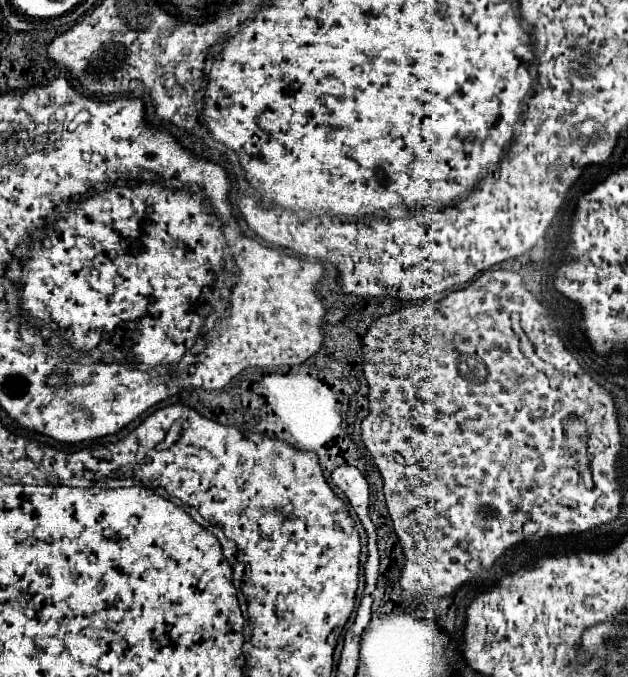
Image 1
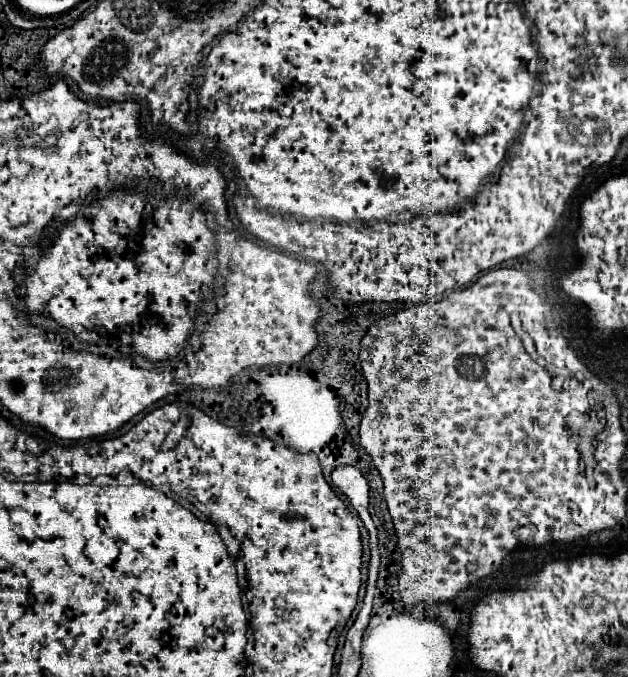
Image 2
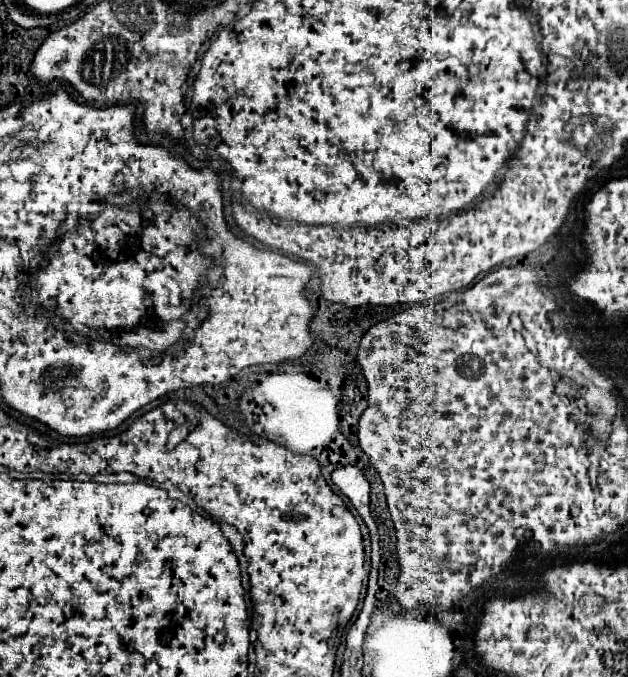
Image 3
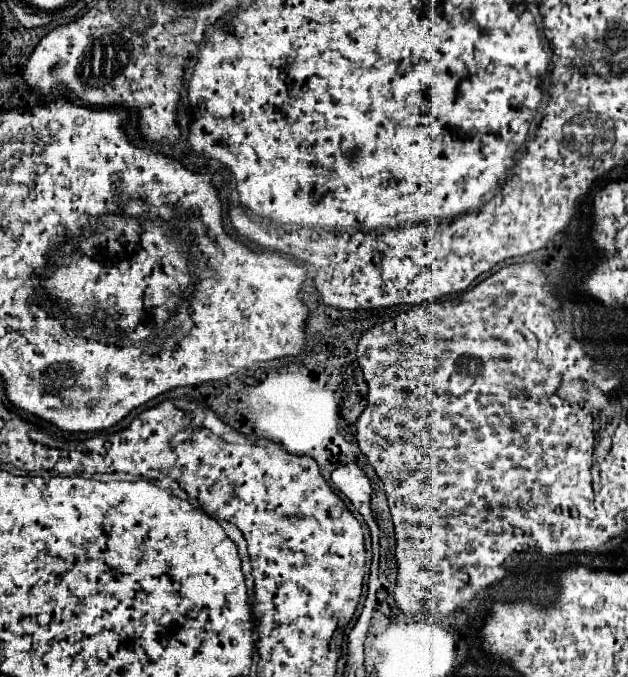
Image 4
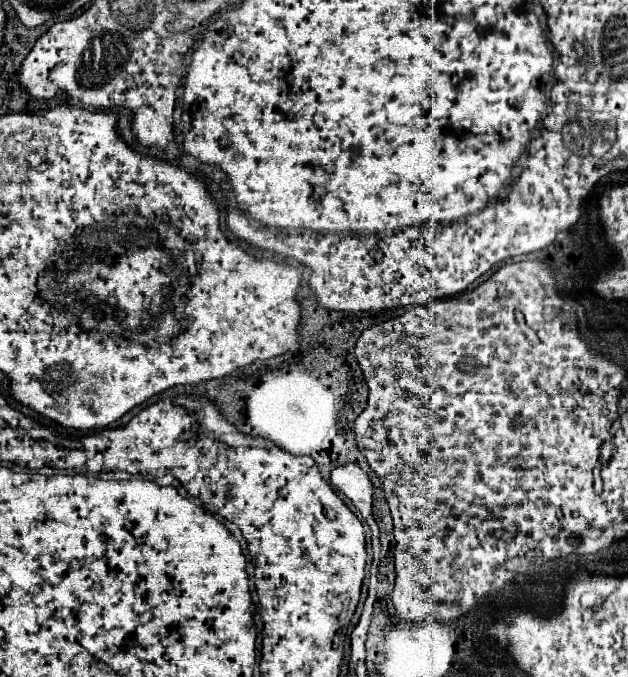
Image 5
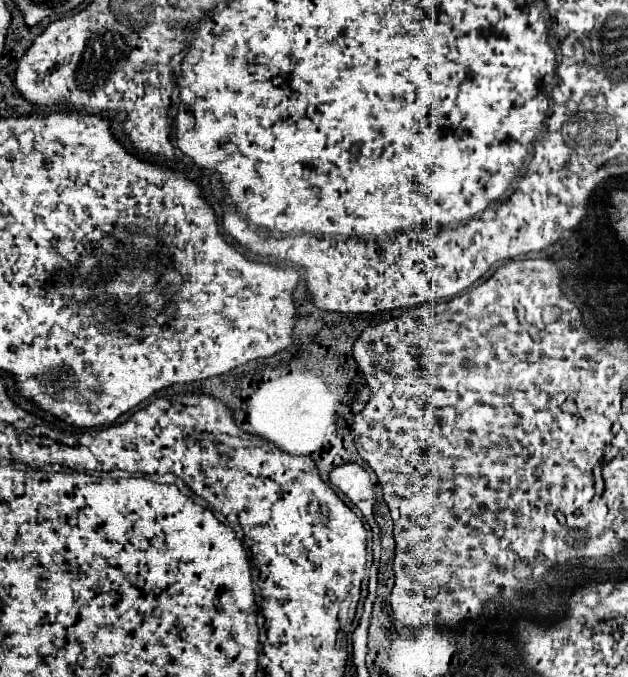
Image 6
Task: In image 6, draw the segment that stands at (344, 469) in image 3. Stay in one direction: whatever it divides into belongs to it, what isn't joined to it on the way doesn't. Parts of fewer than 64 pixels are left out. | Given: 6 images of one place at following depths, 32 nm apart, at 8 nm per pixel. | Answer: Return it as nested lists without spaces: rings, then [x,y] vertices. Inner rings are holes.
[[[342,464],[330,472],[330,482],[336,484],[350,500],[352,504],[364,514],[368,520],[372,534],[374,534],[374,556],[380,554],[380,540],[378,540],[378,524],[372,516],[372,504],[374,504],[374,490],[368,472],[360,464]]]

